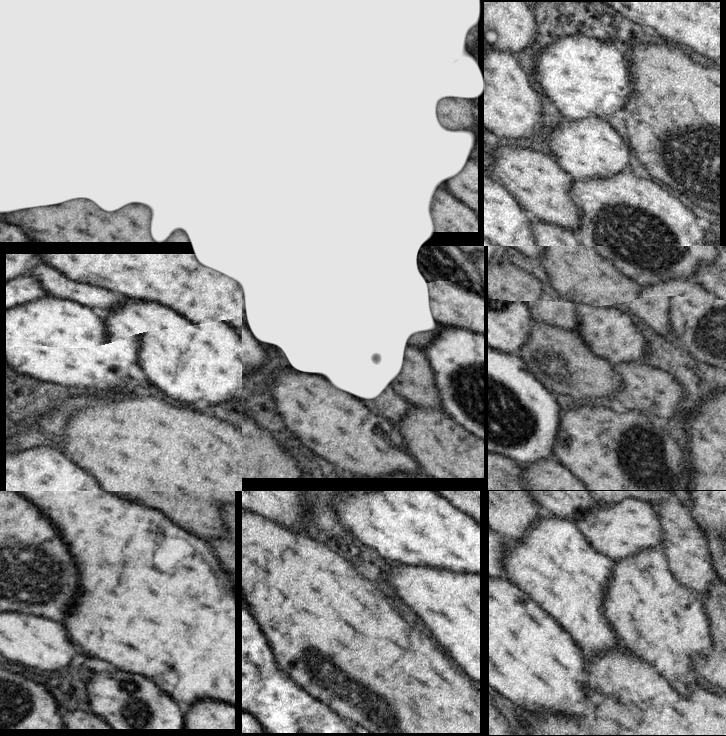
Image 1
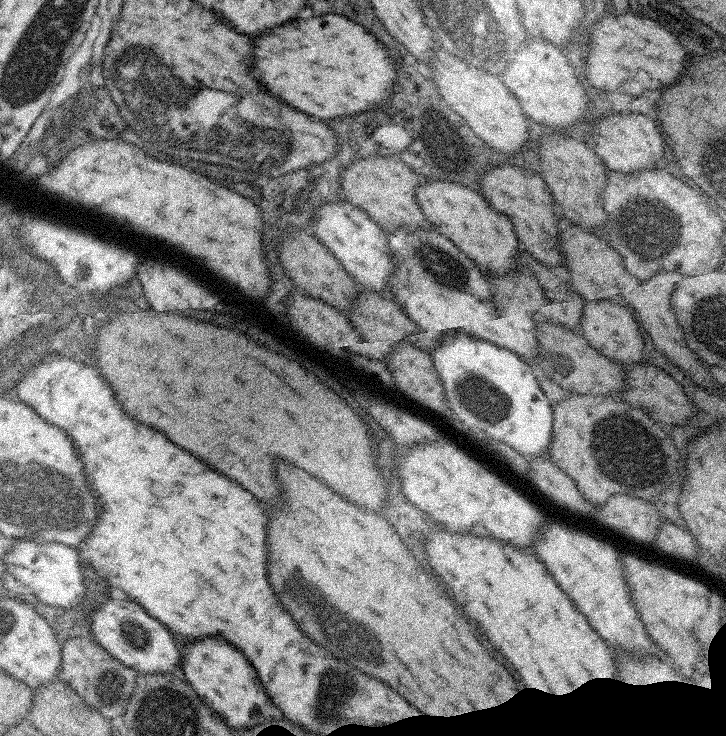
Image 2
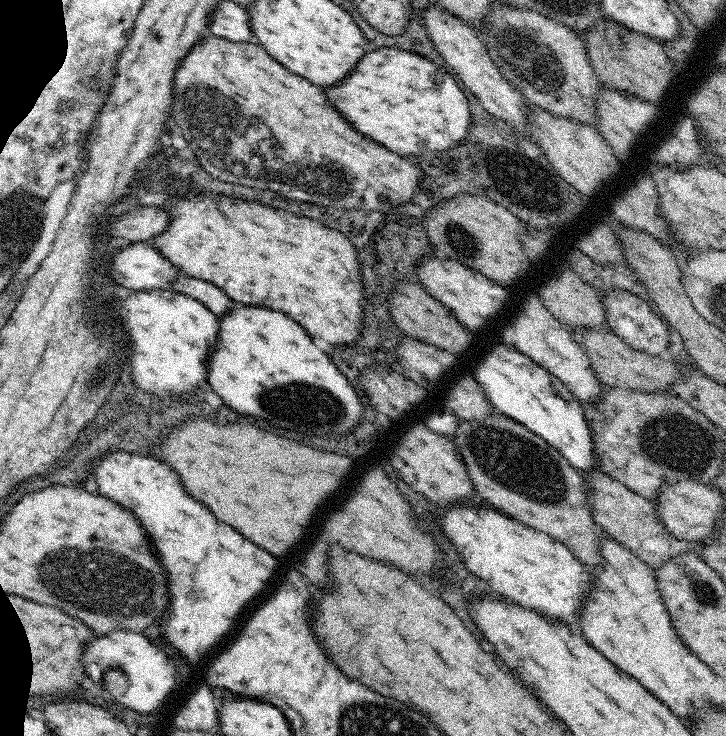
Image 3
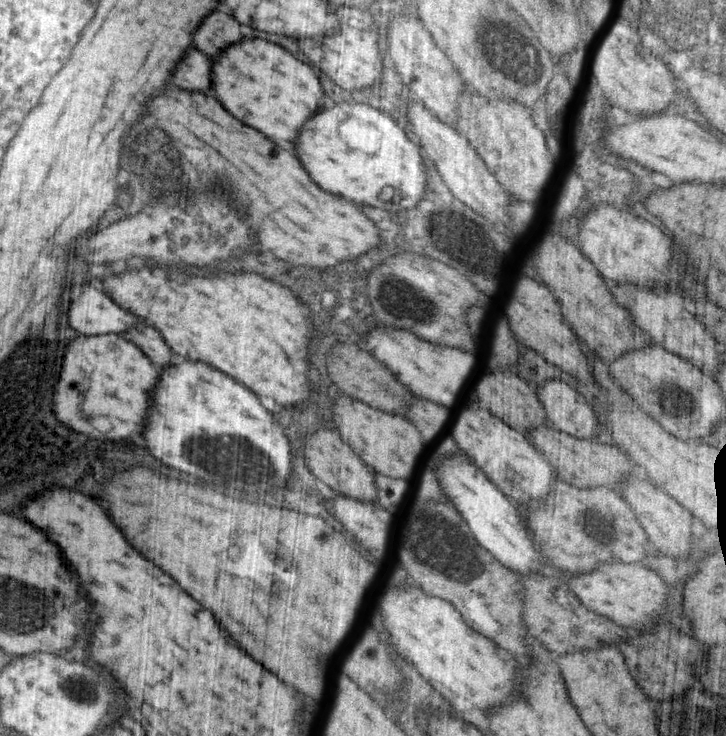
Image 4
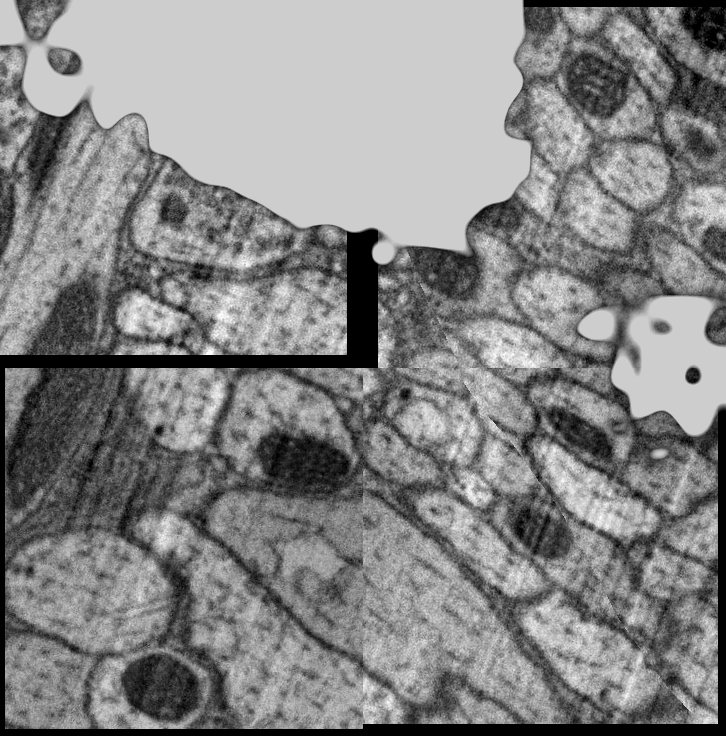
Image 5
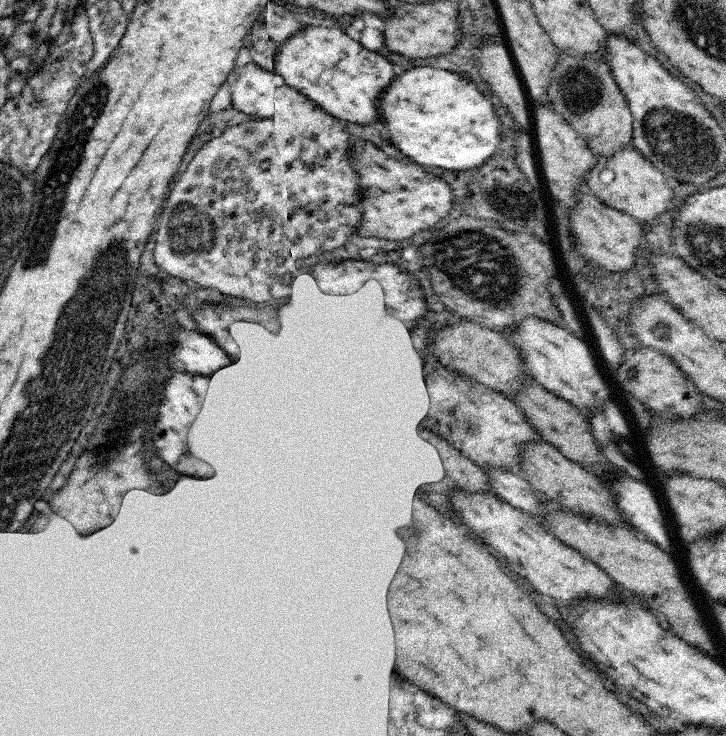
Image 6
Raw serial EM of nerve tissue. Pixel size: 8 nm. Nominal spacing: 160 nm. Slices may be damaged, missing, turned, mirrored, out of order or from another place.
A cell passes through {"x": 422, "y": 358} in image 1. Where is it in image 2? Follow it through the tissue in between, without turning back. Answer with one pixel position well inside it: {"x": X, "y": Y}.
{"x": 412, "y": 369}

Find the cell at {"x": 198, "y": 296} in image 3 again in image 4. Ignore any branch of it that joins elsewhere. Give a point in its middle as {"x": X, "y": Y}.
{"x": 146, "y": 338}

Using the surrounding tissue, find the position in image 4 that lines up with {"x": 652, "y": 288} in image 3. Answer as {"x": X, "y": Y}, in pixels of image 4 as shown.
{"x": 572, "y": 366}

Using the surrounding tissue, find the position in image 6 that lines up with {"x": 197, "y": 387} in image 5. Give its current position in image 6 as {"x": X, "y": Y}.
{"x": 193, "y": 398}

